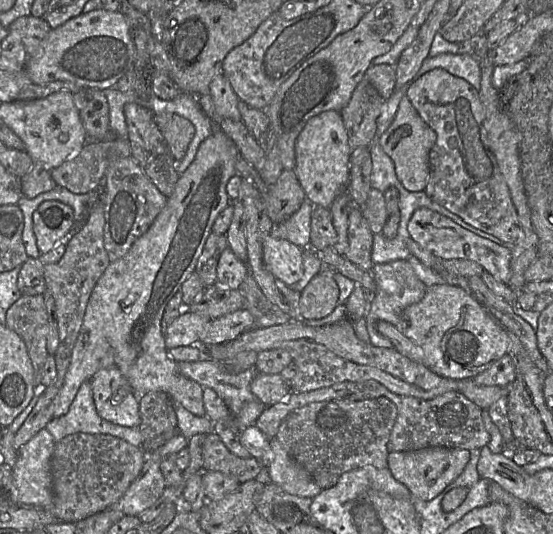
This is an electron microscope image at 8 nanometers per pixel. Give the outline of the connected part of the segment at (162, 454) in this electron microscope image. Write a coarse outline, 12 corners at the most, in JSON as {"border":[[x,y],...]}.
{"border":[[178,432],[147,454],[140,475],[109,509],[139,516],[166,488],[161,462],[189,440]]}

